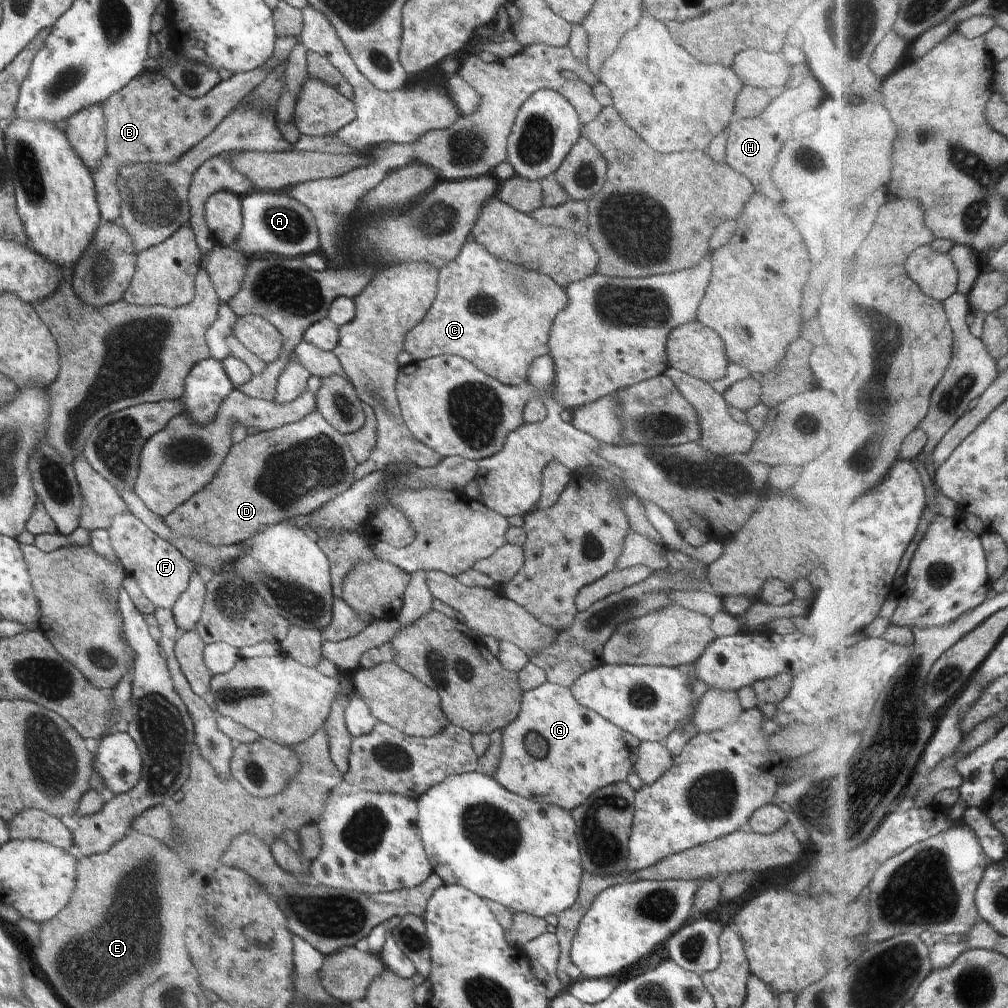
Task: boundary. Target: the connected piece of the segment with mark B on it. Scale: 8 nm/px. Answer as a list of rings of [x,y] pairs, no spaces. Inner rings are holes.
[[[277,37],[273,55],[262,67],[233,74],[198,98],[182,94],[168,77],[160,73],[142,71],[101,104],[106,119],[107,154],[118,164],[118,168],[131,162],[174,162],[202,142],[255,90],[272,69],[280,63],[286,63],[296,42],[299,42],[297,37]]]

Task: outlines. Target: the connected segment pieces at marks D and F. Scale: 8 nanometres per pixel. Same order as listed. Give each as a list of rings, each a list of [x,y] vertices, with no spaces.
[[[315,408],[312,412],[309,412],[302,420],[298,422],[288,423],[284,426],[272,429],[269,431],[260,431],[256,435],[248,435],[242,442],[233,443],[232,448],[228,451],[226,458],[223,460],[221,467],[217,470],[214,478],[200,491],[194,493],[194,496],[190,497],[182,506],[174,509],[168,516],[165,516],[166,524],[180,536],[193,536],[195,539],[213,544],[214,546],[233,545],[236,543],[244,543],[257,533],[260,528],[264,528],[267,525],[275,525],[284,521],[290,521],[294,519],[303,518],[315,510],[318,510],[321,506],[324,506],[327,502],[330,502],[335,496],[342,494],[345,490],[348,490],[352,483],[355,481],[354,469],[359,464],[353,457],[352,451],[341,432],[338,432],[323,416],[322,413]]]
[[[132,513],[116,515],[107,528],[112,548],[125,570],[155,608],[172,608],[178,597],[186,590],[189,576],[196,564],[188,560],[173,544],[154,534]]]

